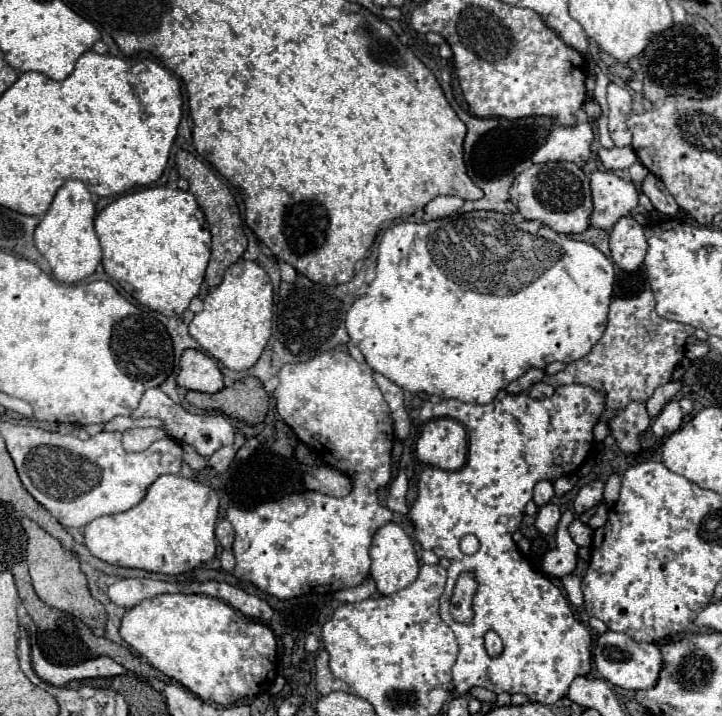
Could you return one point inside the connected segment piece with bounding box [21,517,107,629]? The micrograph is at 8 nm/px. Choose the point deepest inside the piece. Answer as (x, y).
(56, 574)

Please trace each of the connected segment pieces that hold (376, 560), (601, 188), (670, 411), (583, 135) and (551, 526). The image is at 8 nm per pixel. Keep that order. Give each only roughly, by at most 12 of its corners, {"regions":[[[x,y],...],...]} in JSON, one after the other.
{"regions":[[[395,523],[375,533],[371,577],[381,595],[409,587],[420,565]],[[609,171],[591,173],[591,225],[611,229],[637,207],[637,189]],[[669,401],[653,421],[657,437],[667,437],[681,427],[683,413]],[[583,109],[571,127],[557,125],[533,163],[573,161],[591,155],[593,127]],[[553,503],[539,507],[535,527],[555,535],[561,517]]]}

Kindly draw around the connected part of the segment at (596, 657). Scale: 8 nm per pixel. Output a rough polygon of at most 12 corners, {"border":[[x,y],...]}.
{"border":[[607,631],[595,639],[593,661],[603,679],[623,689],[651,689],[663,655]]}

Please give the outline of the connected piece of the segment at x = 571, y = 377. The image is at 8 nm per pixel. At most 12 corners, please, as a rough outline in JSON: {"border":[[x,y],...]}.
{"border":[[653,293],[611,301],[585,357],[545,375],[603,389],[609,409],[647,401],[685,357],[691,325]]}

